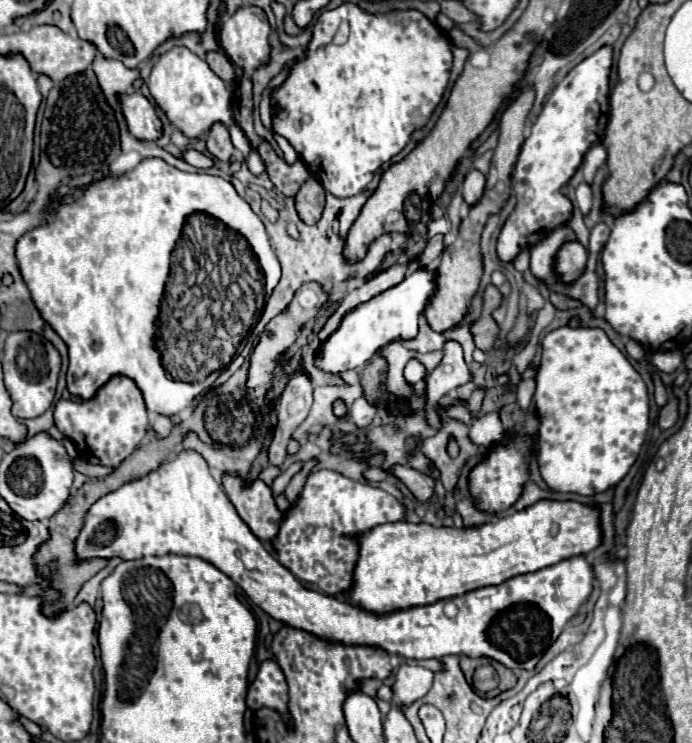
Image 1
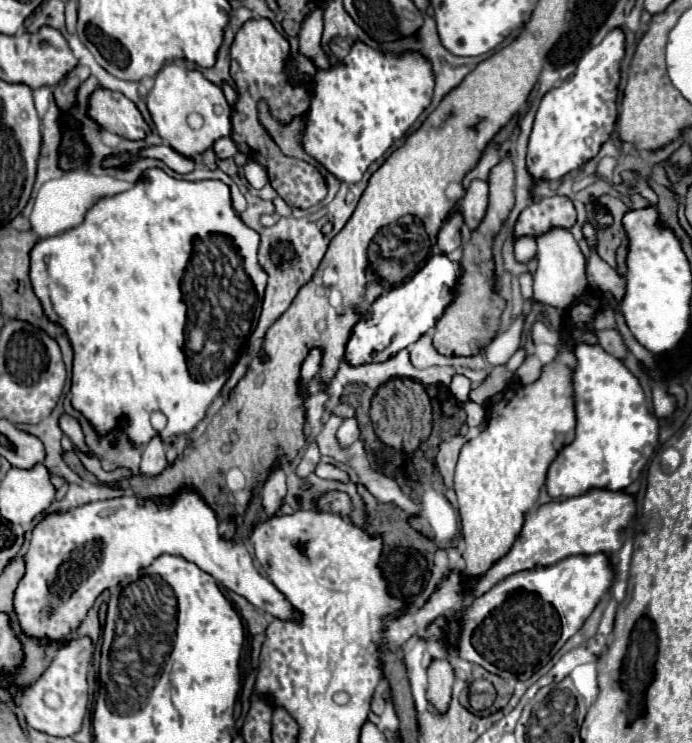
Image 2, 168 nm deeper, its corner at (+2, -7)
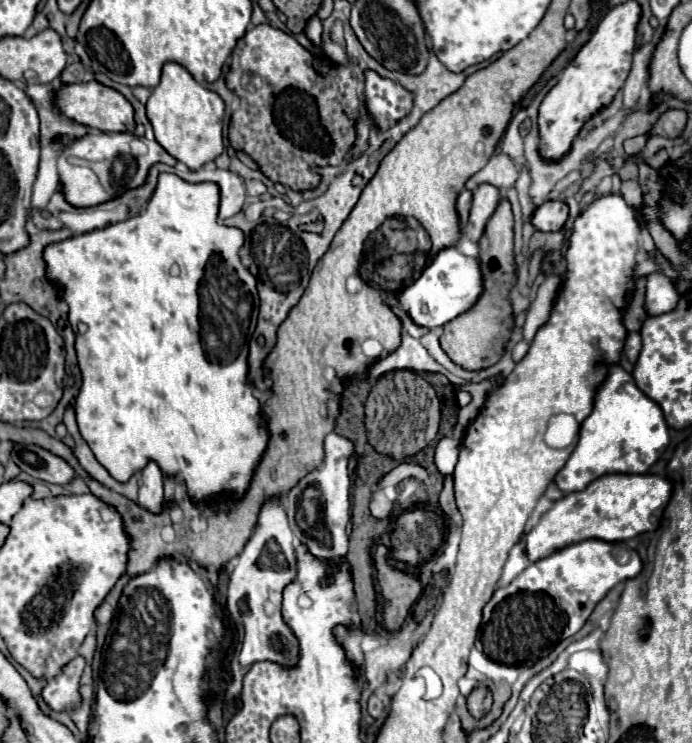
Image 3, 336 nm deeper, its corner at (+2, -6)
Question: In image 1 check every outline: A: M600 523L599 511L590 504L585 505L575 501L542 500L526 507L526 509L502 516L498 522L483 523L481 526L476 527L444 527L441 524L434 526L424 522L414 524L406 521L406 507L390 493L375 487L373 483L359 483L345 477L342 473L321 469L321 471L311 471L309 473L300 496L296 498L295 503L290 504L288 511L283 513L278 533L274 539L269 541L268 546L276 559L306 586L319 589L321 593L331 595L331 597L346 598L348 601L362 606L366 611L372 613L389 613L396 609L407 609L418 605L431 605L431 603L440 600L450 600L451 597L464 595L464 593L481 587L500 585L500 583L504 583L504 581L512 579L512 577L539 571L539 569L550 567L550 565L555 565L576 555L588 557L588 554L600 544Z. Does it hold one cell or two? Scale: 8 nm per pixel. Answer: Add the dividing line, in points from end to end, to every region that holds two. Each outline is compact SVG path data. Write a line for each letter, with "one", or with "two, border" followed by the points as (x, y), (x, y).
A: two, border (405, 520), (376, 524), (358, 538), (359, 552), (353, 570), (353, 583), (346, 597)

